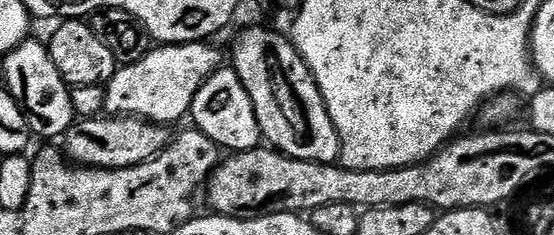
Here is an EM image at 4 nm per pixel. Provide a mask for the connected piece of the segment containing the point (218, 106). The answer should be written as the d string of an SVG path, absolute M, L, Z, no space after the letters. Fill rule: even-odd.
M221 66L198 90L192 103L191 123L206 138L210 138L225 153L249 152L262 144L258 114L254 114L254 106L250 102L250 94L246 94L246 86L242 86L242 78L238 78L236 69Z

